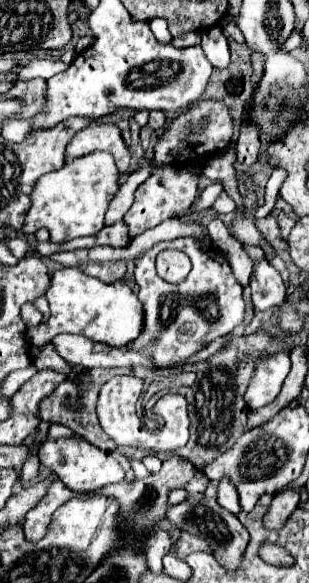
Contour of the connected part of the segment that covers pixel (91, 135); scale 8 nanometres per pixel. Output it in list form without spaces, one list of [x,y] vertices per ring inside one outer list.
[[[91,123],[81,129],[73,141],[67,145],[69,157],[81,157],[93,151],[107,151],[115,157],[115,163],[121,173],[129,169],[131,153],[121,137],[121,129],[115,123]]]

